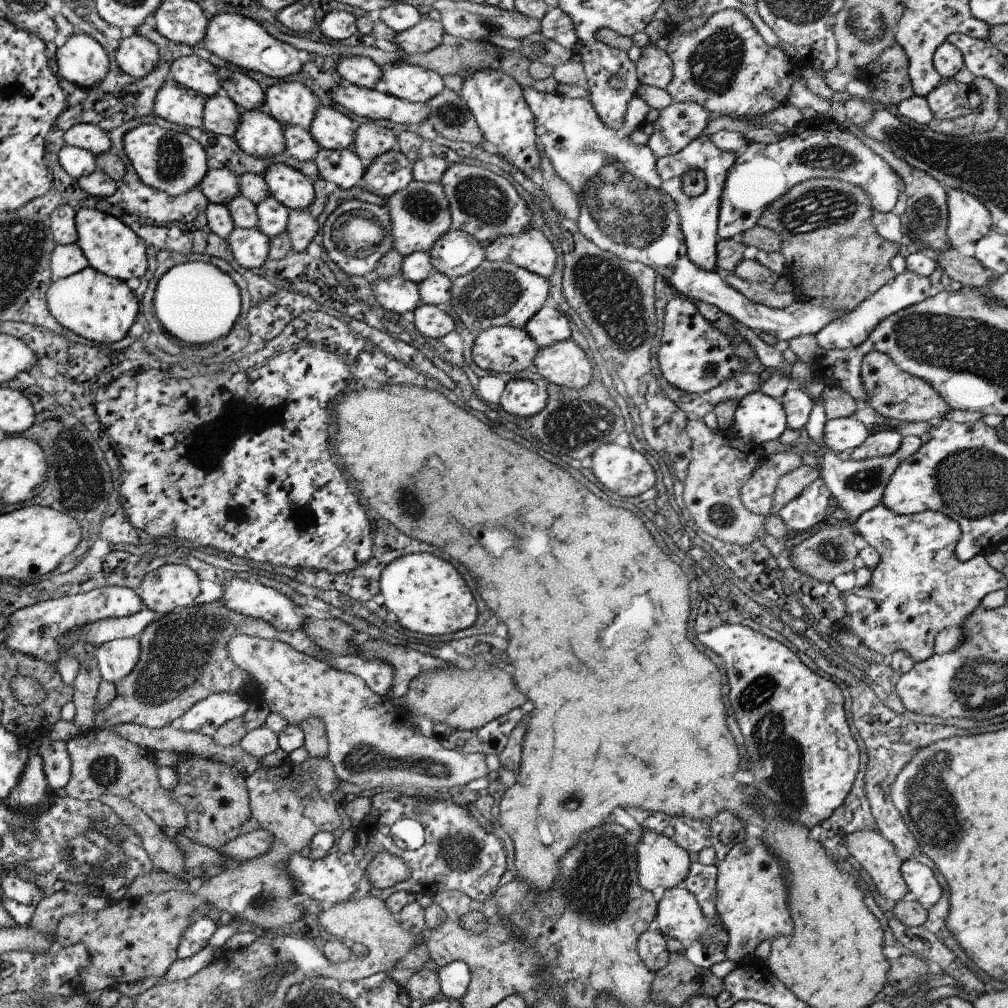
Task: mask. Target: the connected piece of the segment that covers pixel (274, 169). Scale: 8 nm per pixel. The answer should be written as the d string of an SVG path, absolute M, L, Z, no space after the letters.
M272 163L263 174L269 194L290 210L307 209L314 200L314 188L298 169L285 163Z

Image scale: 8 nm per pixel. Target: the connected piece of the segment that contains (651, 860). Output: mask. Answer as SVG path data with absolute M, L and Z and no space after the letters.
M643 828L637 843L639 886L646 891L682 885L689 873L689 852L654 829Z

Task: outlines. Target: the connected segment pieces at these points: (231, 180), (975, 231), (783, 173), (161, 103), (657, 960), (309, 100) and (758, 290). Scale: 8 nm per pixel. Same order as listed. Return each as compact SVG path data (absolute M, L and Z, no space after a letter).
M226 167L210 169L198 185L210 204L223 204L240 194L238 176Z
M953 188L947 192L947 205L950 247L956 249L966 242L976 242L992 230L990 211L977 196Z
M817 115L811 119L803 119L802 123L797 124L796 128L789 132L788 138L777 143L750 143L744 152L737 155L733 167L726 175L722 191L717 240L732 239L736 234L756 226L758 219L769 204L779 199L793 186L818 177L838 179L863 188L864 192L867 192L871 197L873 208L883 213L889 213L894 208L898 202L898 195L903 192L900 176L885 158L874 152L863 140L854 136L854 133L844 126L837 124L830 118Z
M171 77L163 82L155 95L152 113L174 124L201 128L206 102L207 97L186 88Z
M648 930L638 940L637 952L640 959L654 972L667 966L669 955L667 952L668 938L659 931Z
M280 79L268 87L265 106L283 127L301 126L308 131L321 104L306 84Z
M728 273L725 281L752 302L773 309L786 308L795 301L792 292L778 293L774 291L772 286L768 286L762 282L748 282L747 280L742 280L742 278L736 276L735 273Z

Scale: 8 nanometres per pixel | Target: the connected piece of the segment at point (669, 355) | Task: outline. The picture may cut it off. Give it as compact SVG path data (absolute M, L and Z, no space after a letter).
M678 294L668 301L664 312L658 364L662 366L664 378L672 386L694 395L704 394L745 367L741 358L735 355L731 340L700 314L695 301Z

